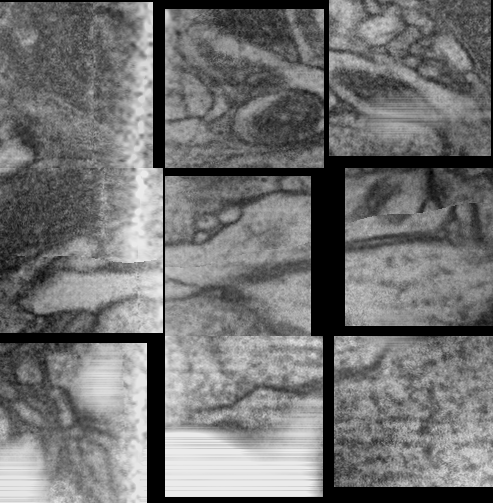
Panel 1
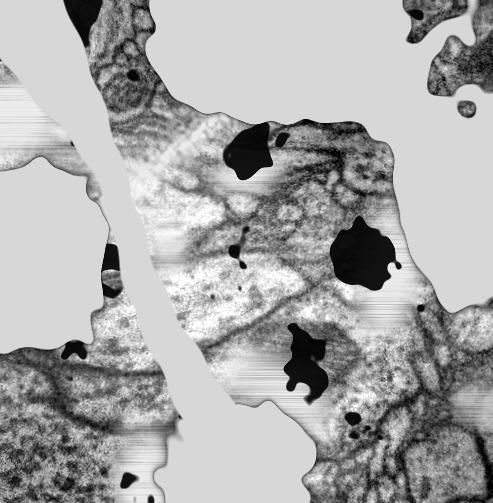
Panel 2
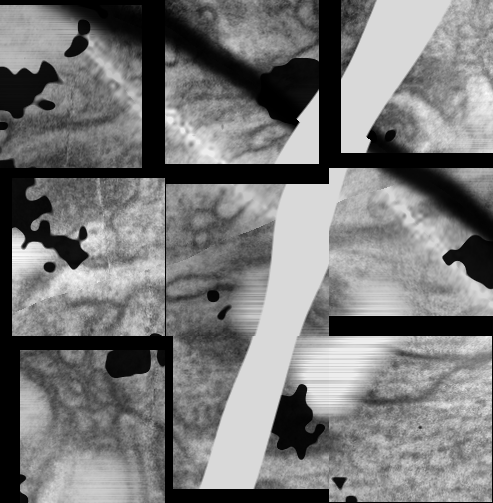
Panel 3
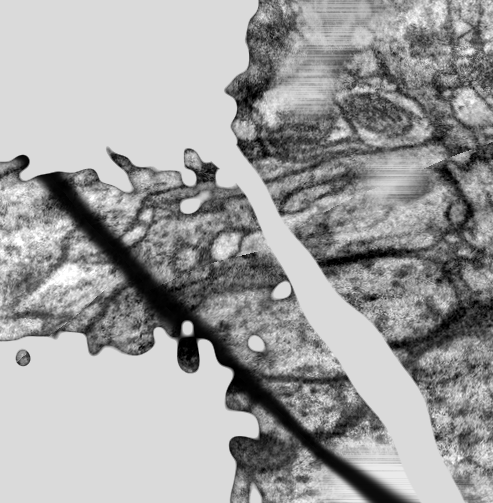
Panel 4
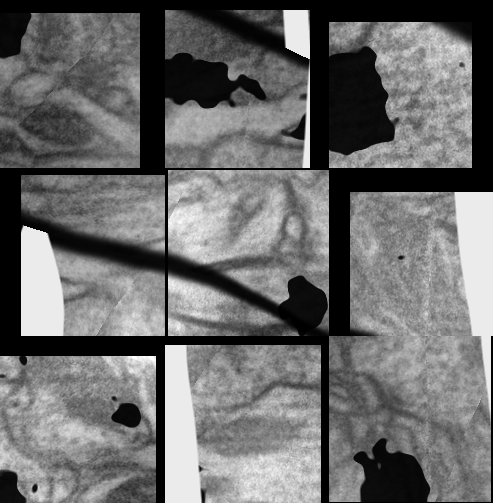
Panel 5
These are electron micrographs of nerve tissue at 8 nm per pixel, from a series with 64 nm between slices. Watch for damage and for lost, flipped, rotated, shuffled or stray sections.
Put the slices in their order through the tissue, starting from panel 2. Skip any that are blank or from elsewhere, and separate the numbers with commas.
2, 4, 3, 5, 1

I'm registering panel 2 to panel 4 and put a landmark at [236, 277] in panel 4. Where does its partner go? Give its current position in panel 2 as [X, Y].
[252, 248]

